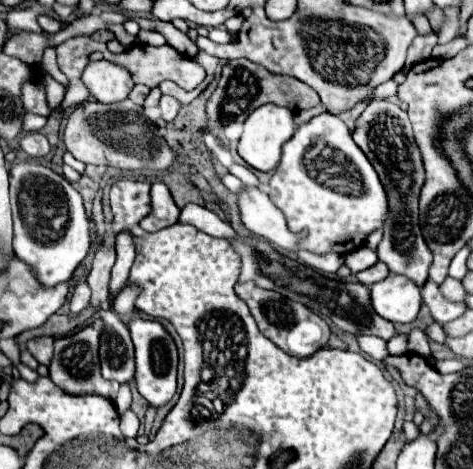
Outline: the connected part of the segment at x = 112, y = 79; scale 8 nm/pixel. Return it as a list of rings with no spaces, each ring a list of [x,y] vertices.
[[[107,60],[89,62],[83,72],[83,82],[89,88],[91,96],[103,104],[125,100],[135,86],[125,68],[119,68]]]

